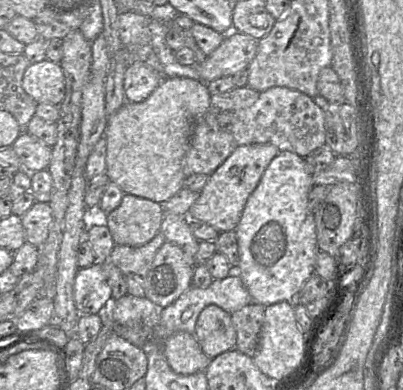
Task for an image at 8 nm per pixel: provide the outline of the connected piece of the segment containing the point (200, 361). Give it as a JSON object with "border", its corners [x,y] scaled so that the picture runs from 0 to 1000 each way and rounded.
{"border":[[[444,849],[404,874],[404,903],[422,944],[439,959],[501,954],[524,931],[484,859]]]}

